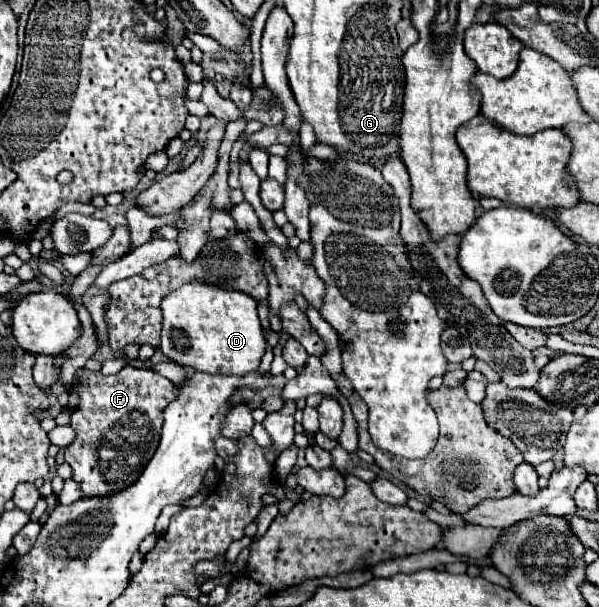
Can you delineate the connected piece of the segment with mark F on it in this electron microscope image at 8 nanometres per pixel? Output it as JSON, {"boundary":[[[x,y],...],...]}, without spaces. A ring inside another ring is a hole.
{"boundary":[[[126,364],[114,376],[104,376],[100,372],[88,372],[88,370],[84,370],[82,374],[84,374],[84,384],[80,388],[80,404],[72,412],[72,422],[70,422],[70,426],[76,430],[76,440],[70,446],[66,446],[64,456],[66,462],[72,466],[74,480],[80,484],[84,498],[110,496],[134,484],[142,474],[142,470],[146,468],[146,464],[150,462],[150,458],[154,456],[164,422],[162,412],[178,396],[180,388],[154,370],[134,368],[130,364]]]}

